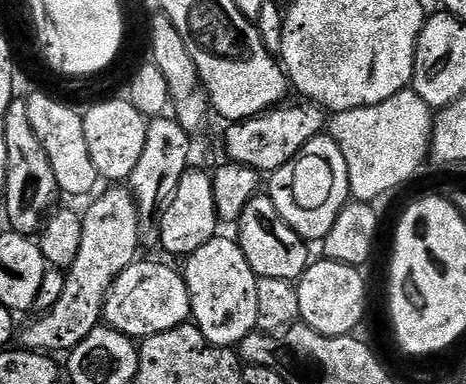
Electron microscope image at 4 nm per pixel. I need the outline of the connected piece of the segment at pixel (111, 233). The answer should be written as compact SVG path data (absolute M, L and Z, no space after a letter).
M127 186L108 188L111 188L108 192L100 191L90 201L92 204L88 206L87 212L82 213L81 247L77 249L77 258L73 258L71 267L66 269L67 281L65 290L61 290L61 298L39 314L28 328L18 329L17 344L19 340L18 347L22 351L69 354L78 344L85 342L85 338L89 338L89 334L100 327L105 298L113 282L117 282L121 270L134 264L140 255L139 207L135 195Z

